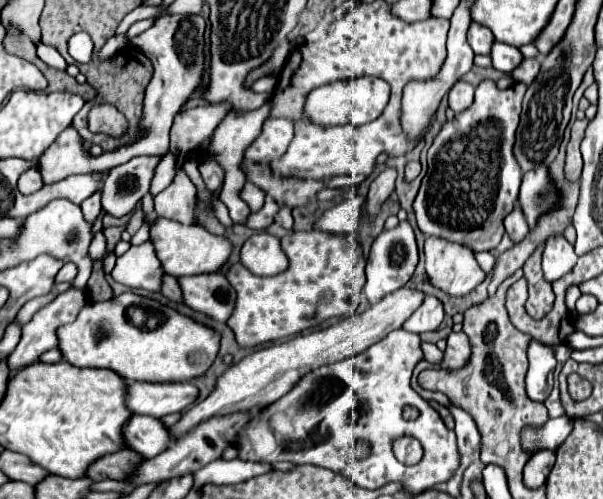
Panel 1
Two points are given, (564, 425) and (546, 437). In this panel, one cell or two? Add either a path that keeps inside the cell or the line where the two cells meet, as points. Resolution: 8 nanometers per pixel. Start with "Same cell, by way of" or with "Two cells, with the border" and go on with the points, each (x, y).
Same cell, by way of (555, 432)

